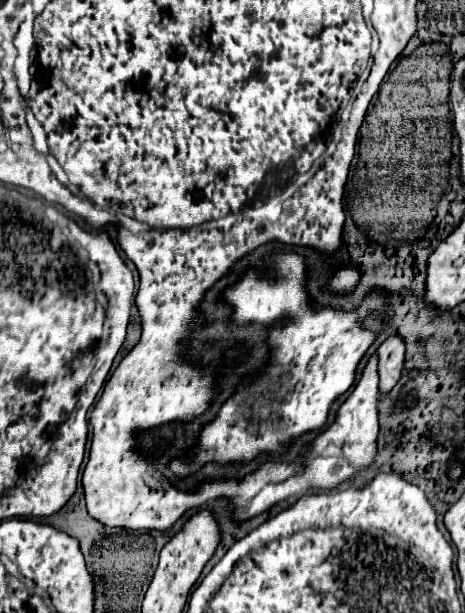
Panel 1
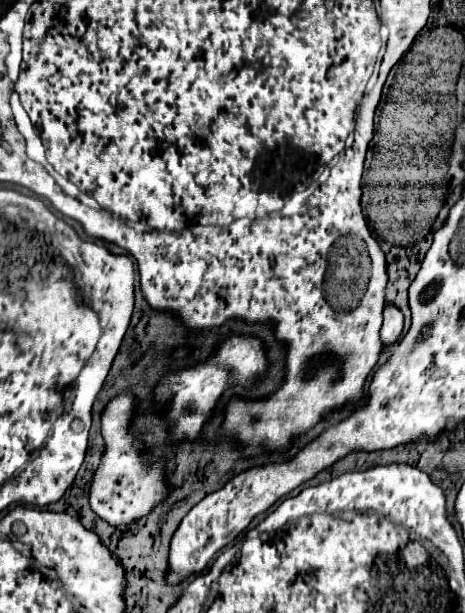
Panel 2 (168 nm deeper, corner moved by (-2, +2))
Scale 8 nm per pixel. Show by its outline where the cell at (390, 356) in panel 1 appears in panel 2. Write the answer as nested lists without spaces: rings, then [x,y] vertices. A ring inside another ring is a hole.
[[[385,303],[383,309],[383,329],[381,329],[381,341],[385,345],[395,343],[403,333],[403,313],[395,303]]]

